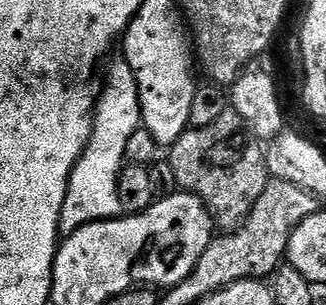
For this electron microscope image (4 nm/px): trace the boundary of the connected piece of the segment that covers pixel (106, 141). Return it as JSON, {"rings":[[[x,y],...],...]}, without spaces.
{"rings":[[[125,61],[113,63],[99,91],[97,110],[93,117],[93,132],[84,153],[81,154],[81,160],[75,165],[71,190],[63,201],[59,228],[62,236],[75,233],[88,223],[100,223],[106,217],[122,214],[119,177],[121,168],[127,163],[127,140],[131,138],[131,133],[135,133],[135,129],[142,126],[140,89],[137,87],[136,74]]]}

